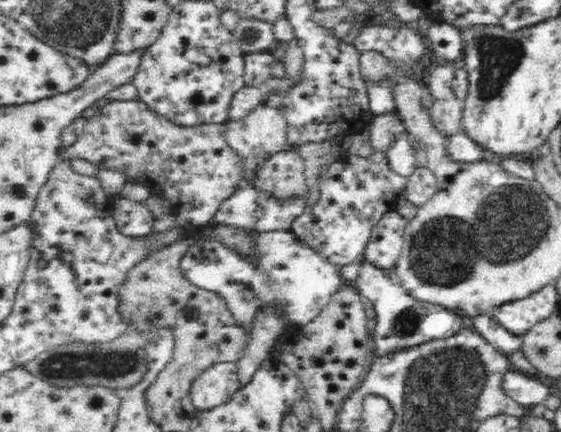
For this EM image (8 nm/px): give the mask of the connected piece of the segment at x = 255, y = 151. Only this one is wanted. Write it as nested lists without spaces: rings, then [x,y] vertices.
[[[261,103],[247,112],[243,118],[238,120],[229,120],[226,123],[224,138],[227,145],[235,152],[236,157],[240,160],[241,177],[235,188],[246,188],[254,186],[258,179],[259,167],[267,164],[270,157],[286,150],[287,145],[287,118],[283,114],[282,108],[270,106],[267,103]]]

